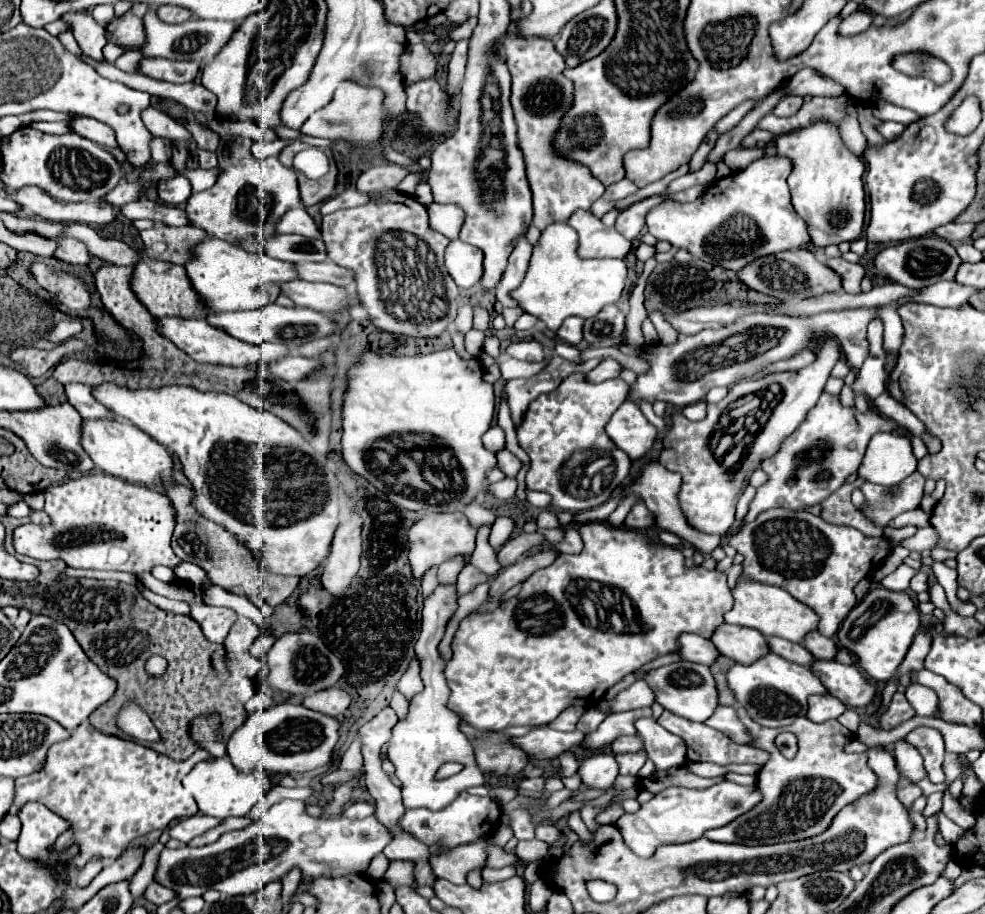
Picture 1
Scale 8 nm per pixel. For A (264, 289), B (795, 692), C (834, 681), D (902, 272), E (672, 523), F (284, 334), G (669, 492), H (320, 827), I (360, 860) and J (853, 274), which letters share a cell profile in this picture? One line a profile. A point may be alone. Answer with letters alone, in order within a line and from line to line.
A
B
C
D
E G
F
H I
J

